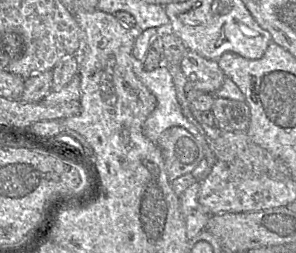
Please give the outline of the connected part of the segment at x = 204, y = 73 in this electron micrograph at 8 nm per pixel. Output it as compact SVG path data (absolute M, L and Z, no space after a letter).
M191 50L185 53L180 68L191 86L206 94L217 91L226 78L217 61L206 59Z

